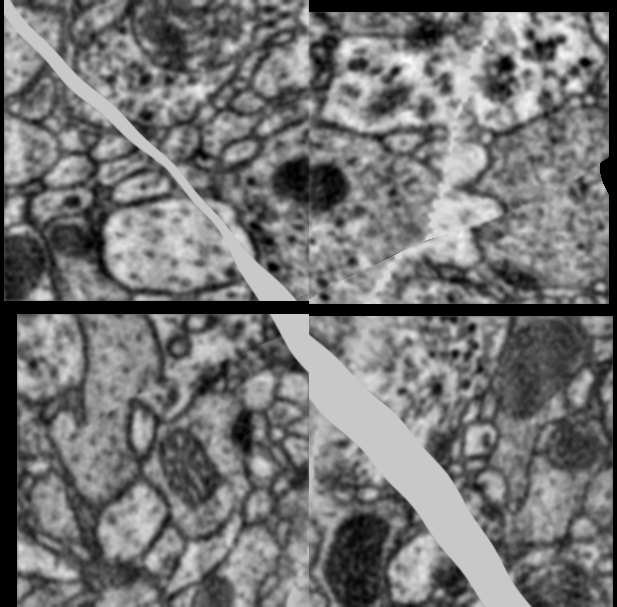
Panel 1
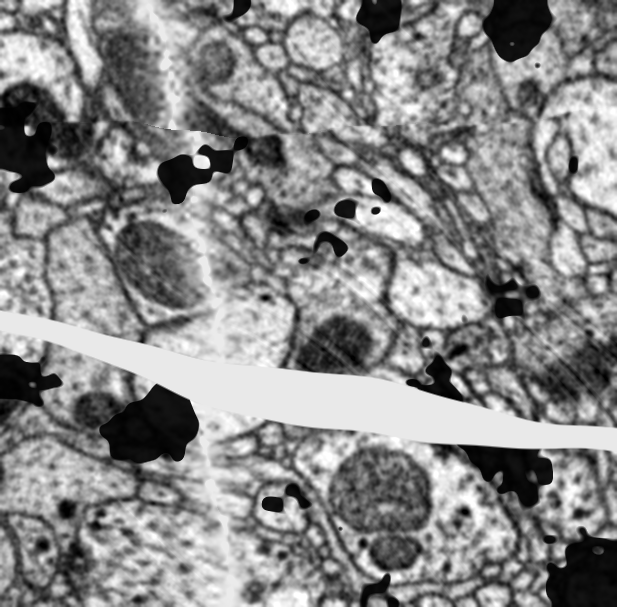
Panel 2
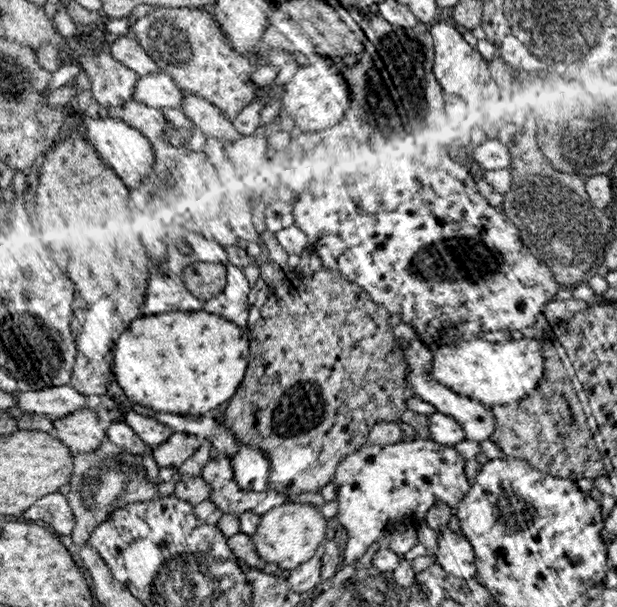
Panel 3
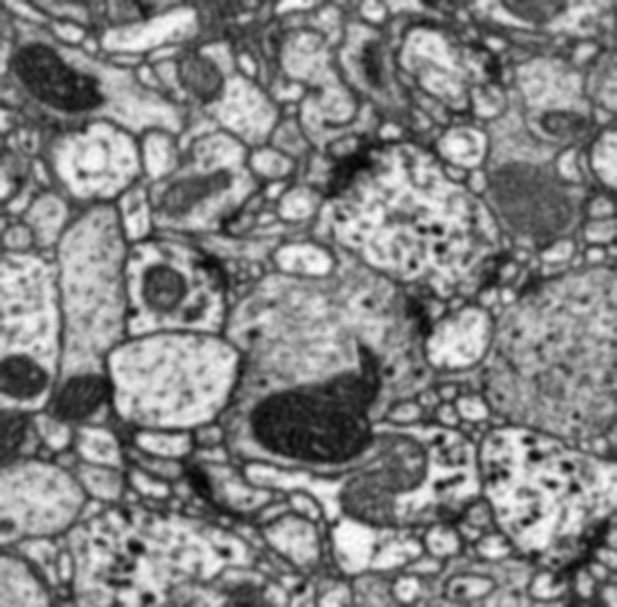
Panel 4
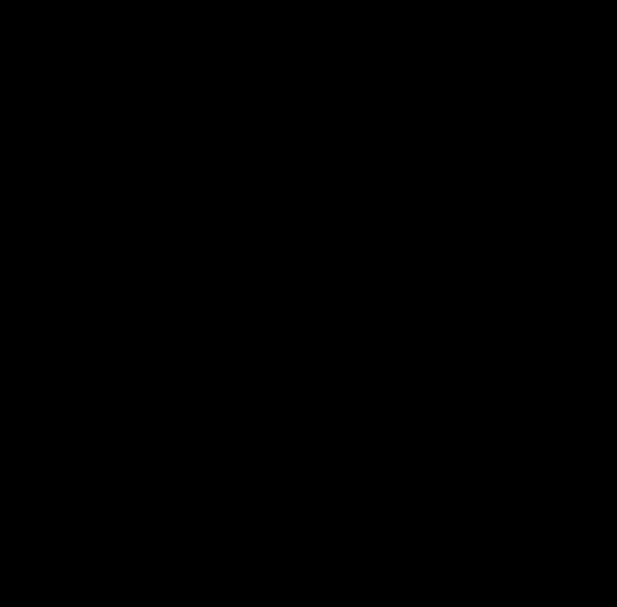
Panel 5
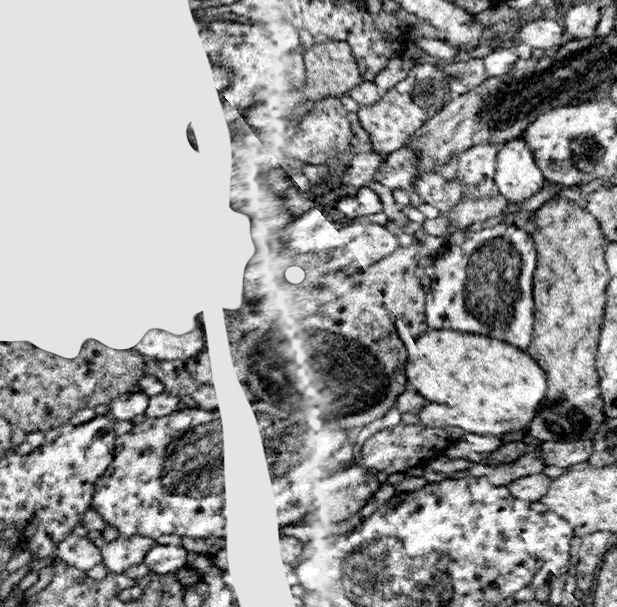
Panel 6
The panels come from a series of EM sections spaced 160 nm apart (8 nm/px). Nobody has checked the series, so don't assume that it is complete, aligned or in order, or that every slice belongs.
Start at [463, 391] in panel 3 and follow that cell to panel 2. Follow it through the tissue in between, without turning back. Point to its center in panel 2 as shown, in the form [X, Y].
[426, 292]

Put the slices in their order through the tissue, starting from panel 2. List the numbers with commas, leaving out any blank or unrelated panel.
2, 6, 4, 1, 3

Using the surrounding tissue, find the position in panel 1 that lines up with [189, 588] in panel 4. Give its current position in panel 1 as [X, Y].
[164, 55]

